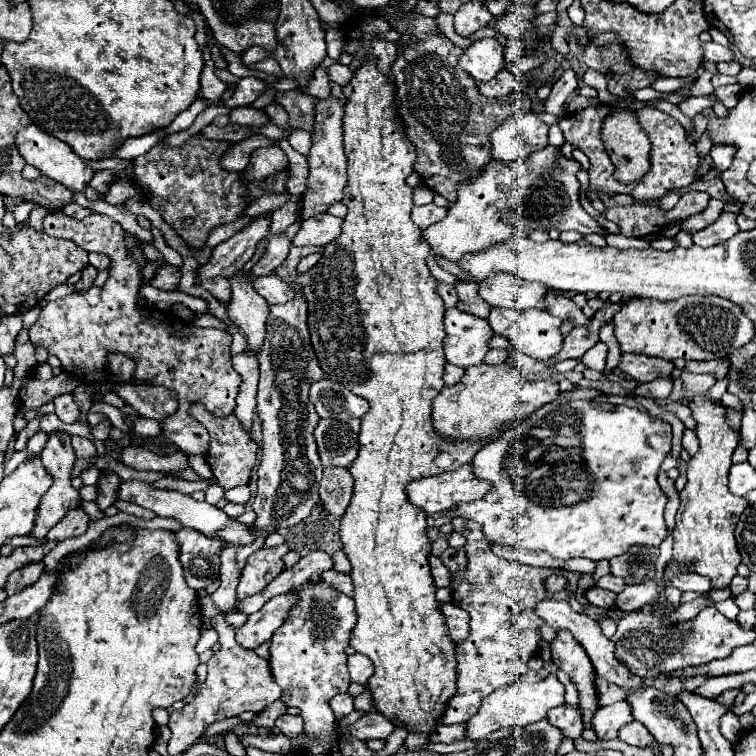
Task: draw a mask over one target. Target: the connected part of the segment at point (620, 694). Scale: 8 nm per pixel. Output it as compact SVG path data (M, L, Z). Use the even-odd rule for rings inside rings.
M597 677L597 689L601 689L601 699L599 699L599 705L609 705L609 703L617 703L621 699L625 699L625 689L617 687L617 685L611 685L611 683L605 683L603 679Z

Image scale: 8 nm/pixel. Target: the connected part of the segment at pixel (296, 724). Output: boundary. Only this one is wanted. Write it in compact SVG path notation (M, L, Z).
M285 713L275 721L275 727L279 727L283 735L293 737L293 735L299 735L303 731L303 719L299 715L287 715Z

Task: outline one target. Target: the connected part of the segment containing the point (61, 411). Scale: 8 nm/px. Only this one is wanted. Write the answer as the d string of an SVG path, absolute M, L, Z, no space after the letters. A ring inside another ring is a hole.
M63 393L63 395L55 397L53 403L55 403L55 413L57 413L57 417L61 421L65 421L65 423L75 423L77 421L77 417L79 417L81 411L73 403L73 395L71 393Z

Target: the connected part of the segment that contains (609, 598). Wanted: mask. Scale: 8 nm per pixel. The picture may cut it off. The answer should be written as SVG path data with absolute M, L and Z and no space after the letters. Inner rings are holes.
M593 587L593 589L587 589L585 595L587 595L587 599L589 599L593 605L601 607L605 613L607 613L607 611L609 611L609 613L617 611L617 605L615 605L617 593L605 591L605 589L601 589L601 587Z

